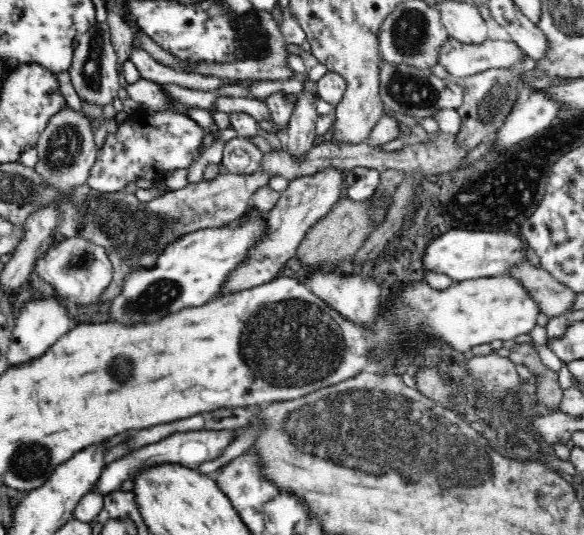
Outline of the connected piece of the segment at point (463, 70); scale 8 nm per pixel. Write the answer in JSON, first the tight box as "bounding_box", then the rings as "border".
{"bounding_box":[438,37,524,78],"border":[[[449,37],[448,41],[438,49],[438,63],[454,78],[467,78],[476,73],[482,73],[487,69],[498,67],[514,67],[524,57],[523,49],[511,41],[490,41],[485,39],[481,44],[468,44]]]}

